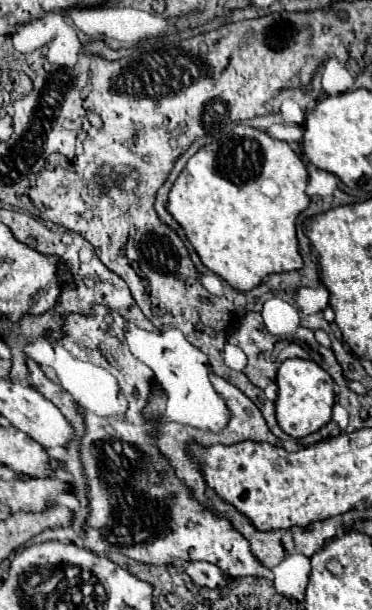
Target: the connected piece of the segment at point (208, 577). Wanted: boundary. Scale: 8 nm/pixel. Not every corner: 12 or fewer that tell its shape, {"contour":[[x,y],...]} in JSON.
{"contour":[[188,562],[182,572],[206,588],[226,586],[226,574],[210,562]]}

